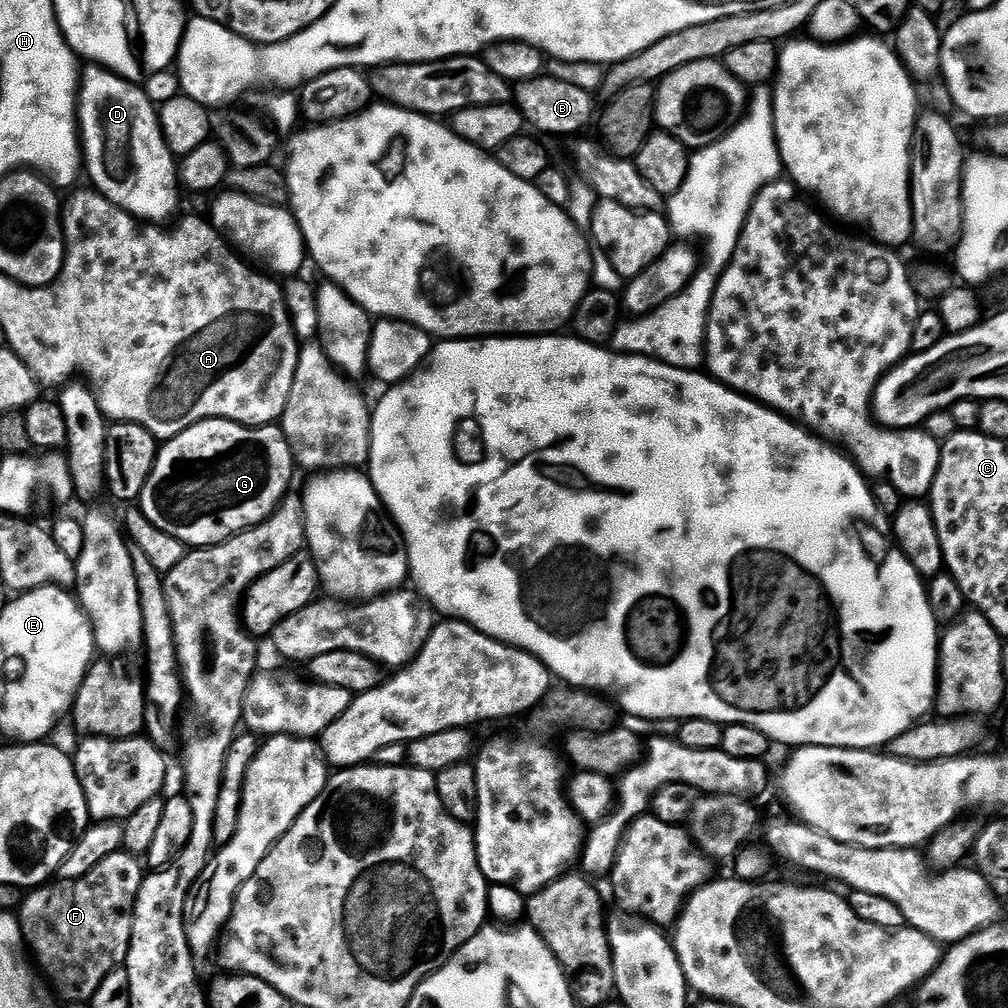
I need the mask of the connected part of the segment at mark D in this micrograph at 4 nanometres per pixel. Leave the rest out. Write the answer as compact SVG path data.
M106 68L83 69L78 123L86 176L96 183L95 191L99 195L114 202L122 211L144 222L168 222L180 204L178 160L164 137L157 105L140 86Z

